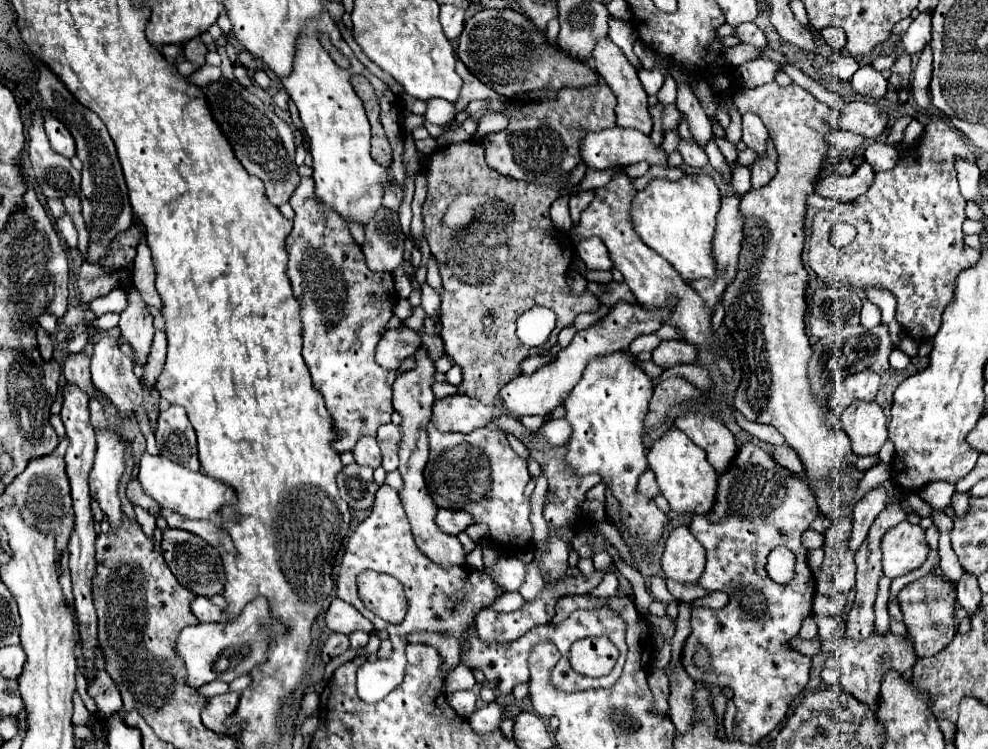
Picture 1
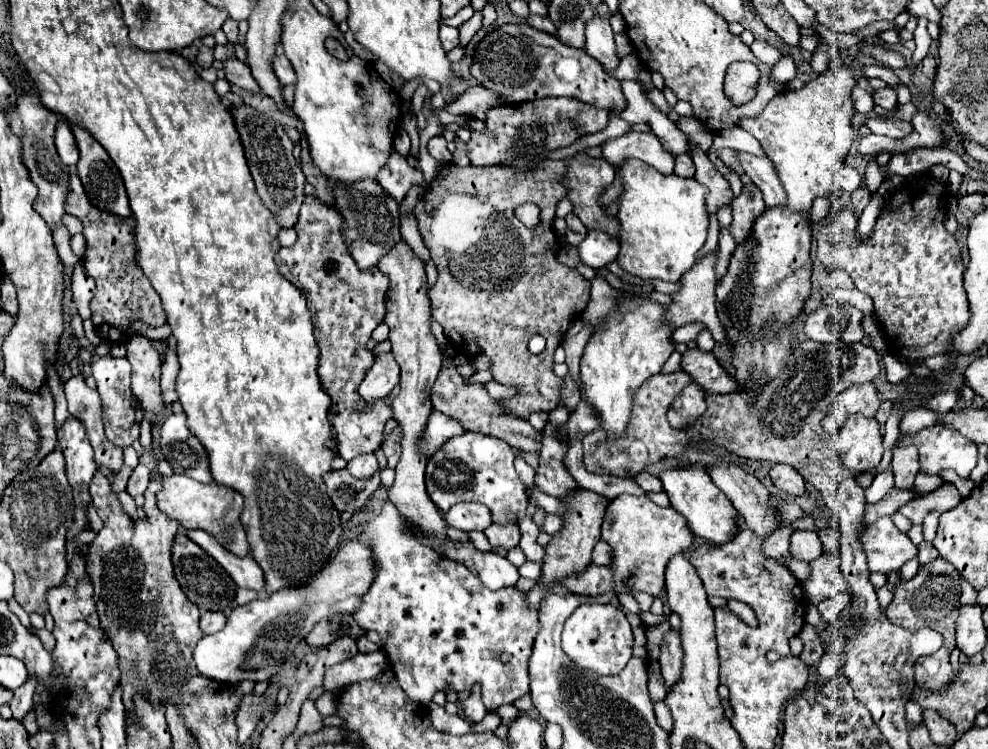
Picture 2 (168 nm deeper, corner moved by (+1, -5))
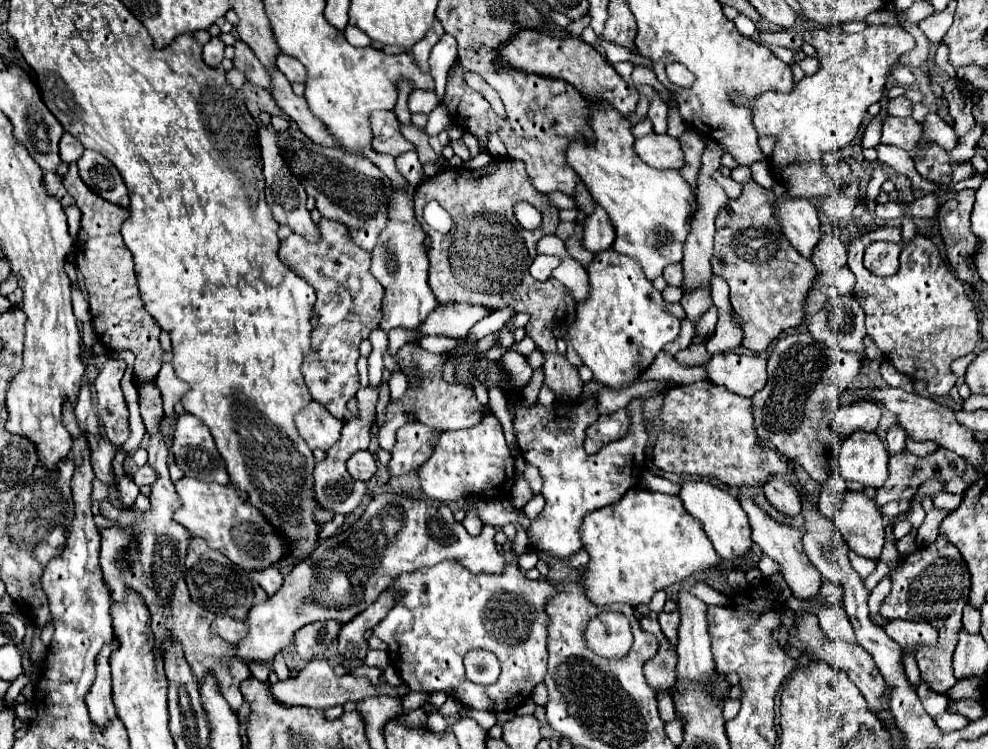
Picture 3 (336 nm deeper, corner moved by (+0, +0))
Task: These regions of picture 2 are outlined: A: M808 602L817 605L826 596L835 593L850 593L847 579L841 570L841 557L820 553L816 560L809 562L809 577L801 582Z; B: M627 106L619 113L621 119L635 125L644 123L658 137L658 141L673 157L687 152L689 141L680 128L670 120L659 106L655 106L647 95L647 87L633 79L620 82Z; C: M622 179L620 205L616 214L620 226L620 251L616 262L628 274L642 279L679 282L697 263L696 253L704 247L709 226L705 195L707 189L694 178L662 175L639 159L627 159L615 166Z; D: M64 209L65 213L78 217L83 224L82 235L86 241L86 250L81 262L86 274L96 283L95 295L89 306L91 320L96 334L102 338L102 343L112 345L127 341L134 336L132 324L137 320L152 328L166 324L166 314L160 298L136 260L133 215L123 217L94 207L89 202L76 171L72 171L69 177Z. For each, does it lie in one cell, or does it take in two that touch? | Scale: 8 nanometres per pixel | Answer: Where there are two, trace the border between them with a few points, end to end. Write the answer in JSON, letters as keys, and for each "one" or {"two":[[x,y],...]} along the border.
{"A":"one","B":"one","C":"one","D":"one"}

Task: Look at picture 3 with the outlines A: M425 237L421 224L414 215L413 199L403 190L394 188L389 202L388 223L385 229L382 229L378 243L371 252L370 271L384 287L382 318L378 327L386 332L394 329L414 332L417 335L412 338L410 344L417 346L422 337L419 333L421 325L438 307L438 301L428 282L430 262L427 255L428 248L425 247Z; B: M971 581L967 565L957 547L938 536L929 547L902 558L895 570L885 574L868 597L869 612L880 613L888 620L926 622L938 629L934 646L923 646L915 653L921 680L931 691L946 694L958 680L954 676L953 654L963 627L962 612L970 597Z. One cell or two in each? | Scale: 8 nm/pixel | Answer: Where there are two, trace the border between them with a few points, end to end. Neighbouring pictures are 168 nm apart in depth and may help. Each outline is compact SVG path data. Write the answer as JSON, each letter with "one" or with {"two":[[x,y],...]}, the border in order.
{"A":"one","B":{"two":[[889,573],[891,586],[880,602],[880,612]]}}

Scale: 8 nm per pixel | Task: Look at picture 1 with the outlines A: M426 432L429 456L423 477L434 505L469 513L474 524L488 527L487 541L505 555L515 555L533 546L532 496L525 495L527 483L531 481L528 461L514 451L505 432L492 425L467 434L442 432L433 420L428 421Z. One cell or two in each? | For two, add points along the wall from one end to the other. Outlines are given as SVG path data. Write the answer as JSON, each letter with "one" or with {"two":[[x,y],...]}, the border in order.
{"A":"one"}

